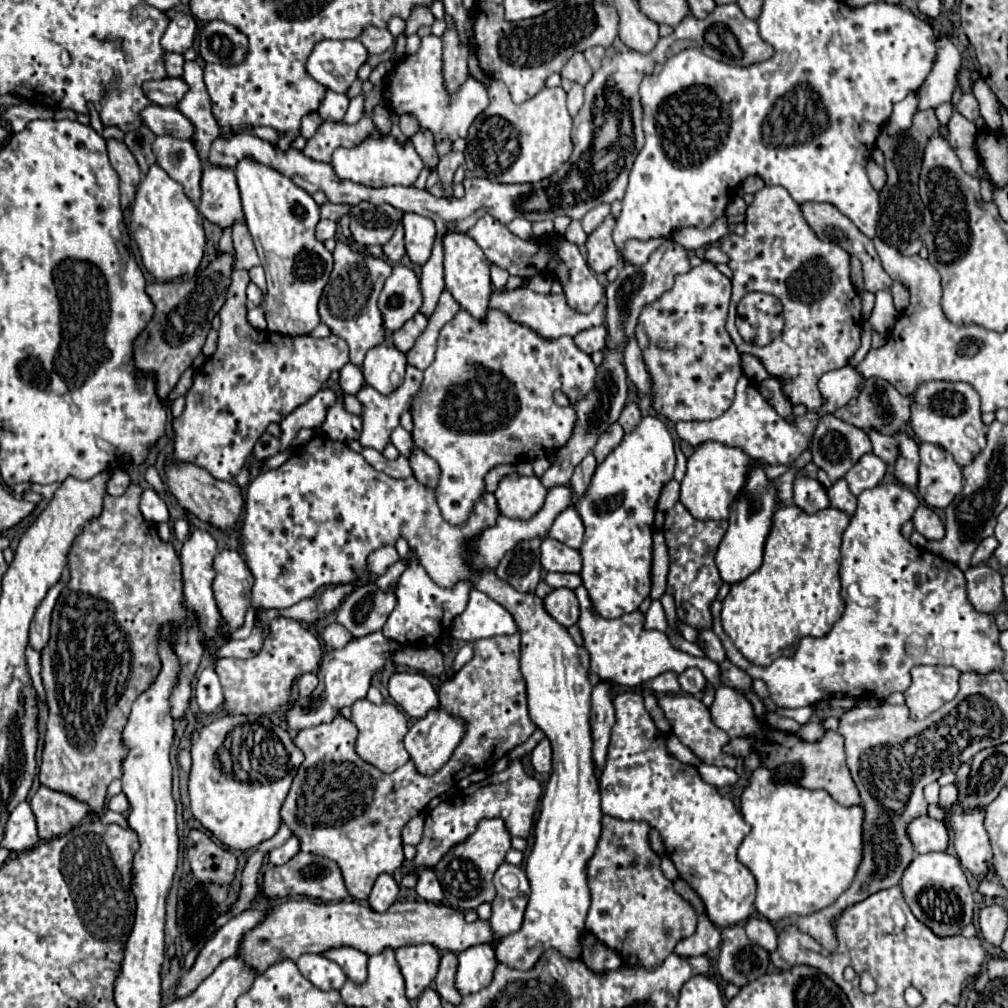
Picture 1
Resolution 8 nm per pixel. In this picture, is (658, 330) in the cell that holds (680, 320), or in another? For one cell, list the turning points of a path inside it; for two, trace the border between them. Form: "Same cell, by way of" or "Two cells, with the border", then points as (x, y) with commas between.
Same cell, by way of (663, 335)

